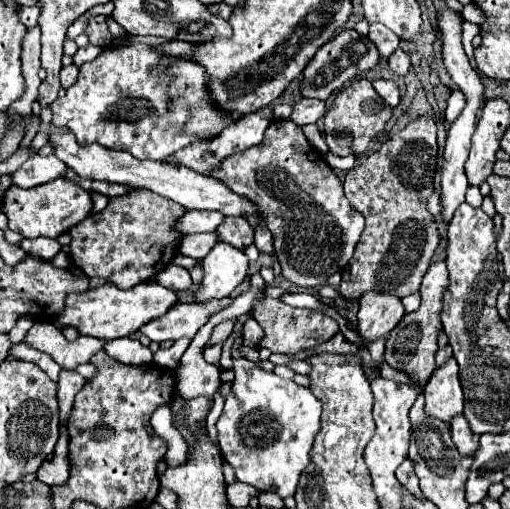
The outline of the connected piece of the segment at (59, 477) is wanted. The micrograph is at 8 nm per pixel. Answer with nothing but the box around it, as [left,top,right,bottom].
[36,427,68,485]

